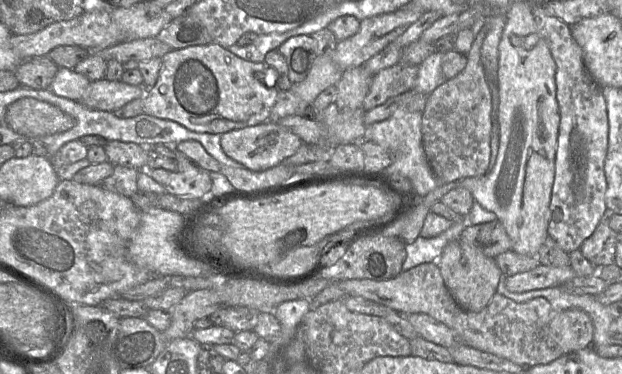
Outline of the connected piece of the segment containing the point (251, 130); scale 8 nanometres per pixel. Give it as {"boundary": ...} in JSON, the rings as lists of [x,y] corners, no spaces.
{"boundary":[[[270,119],[256,126],[232,130],[220,136],[220,143],[225,154],[252,171],[262,171],[281,164],[293,156],[302,145],[302,140]]]}

